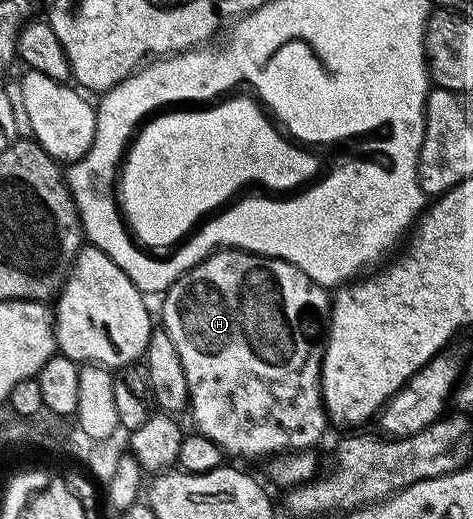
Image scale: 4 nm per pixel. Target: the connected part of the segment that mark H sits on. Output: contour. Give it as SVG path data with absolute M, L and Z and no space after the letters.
M221 248L207 256L201 264L196 264L179 276L168 291L163 293L163 328L170 334L170 342L178 349L178 358L182 358L182 370L186 370L190 416L196 419L195 431L200 432L210 442L214 442L229 457L241 456L244 460L256 460L259 456L271 458L282 452L302 452L315 449L316 443L330 428L328 413L324 410L324 399L320 393L320 367L324 357L326 325L330 315L330 292L324 285L314 282L298 266L271 256L259 256L256 252L246 252L243 248Z

